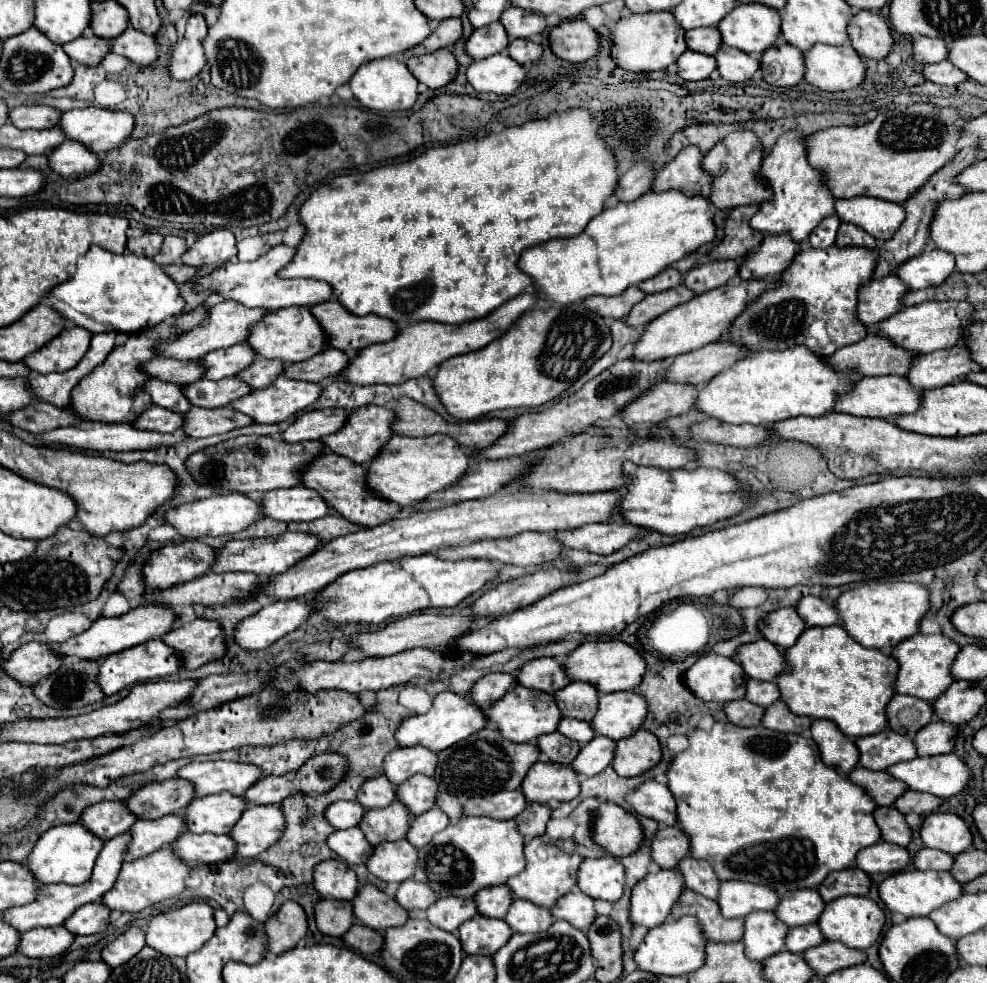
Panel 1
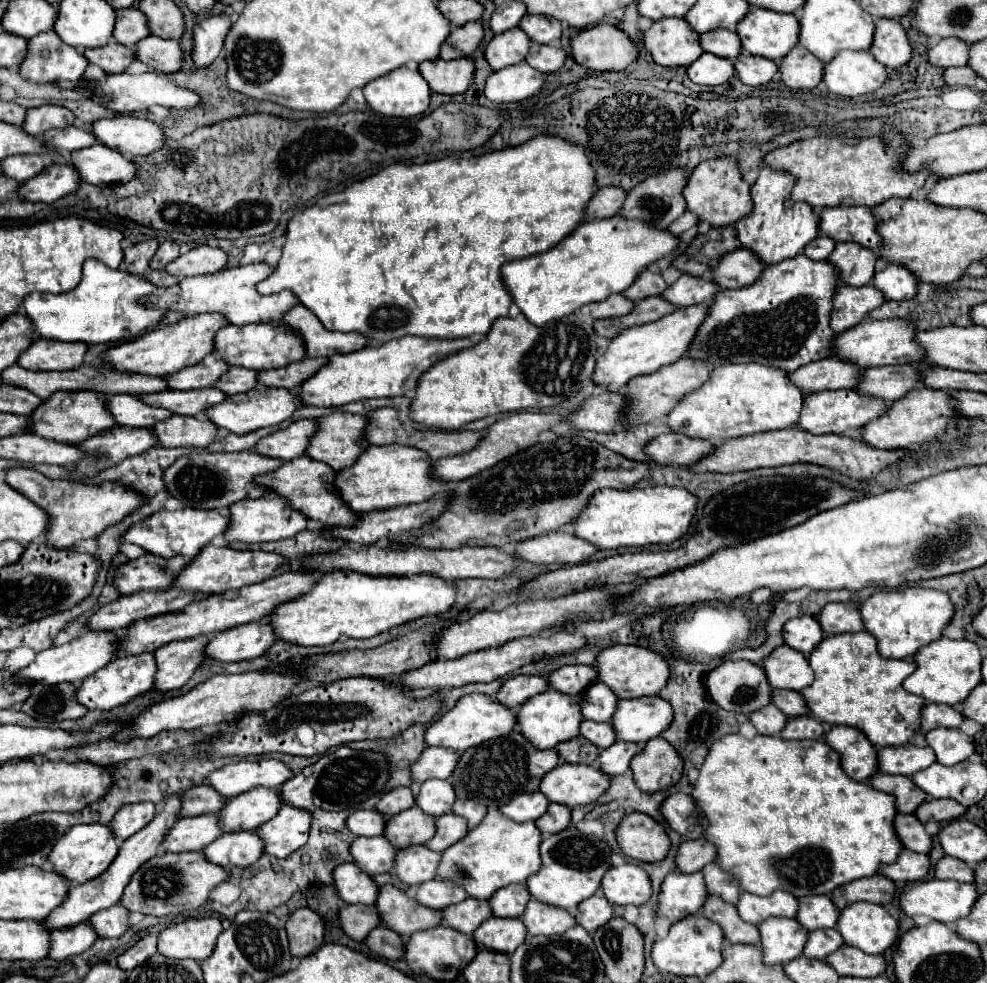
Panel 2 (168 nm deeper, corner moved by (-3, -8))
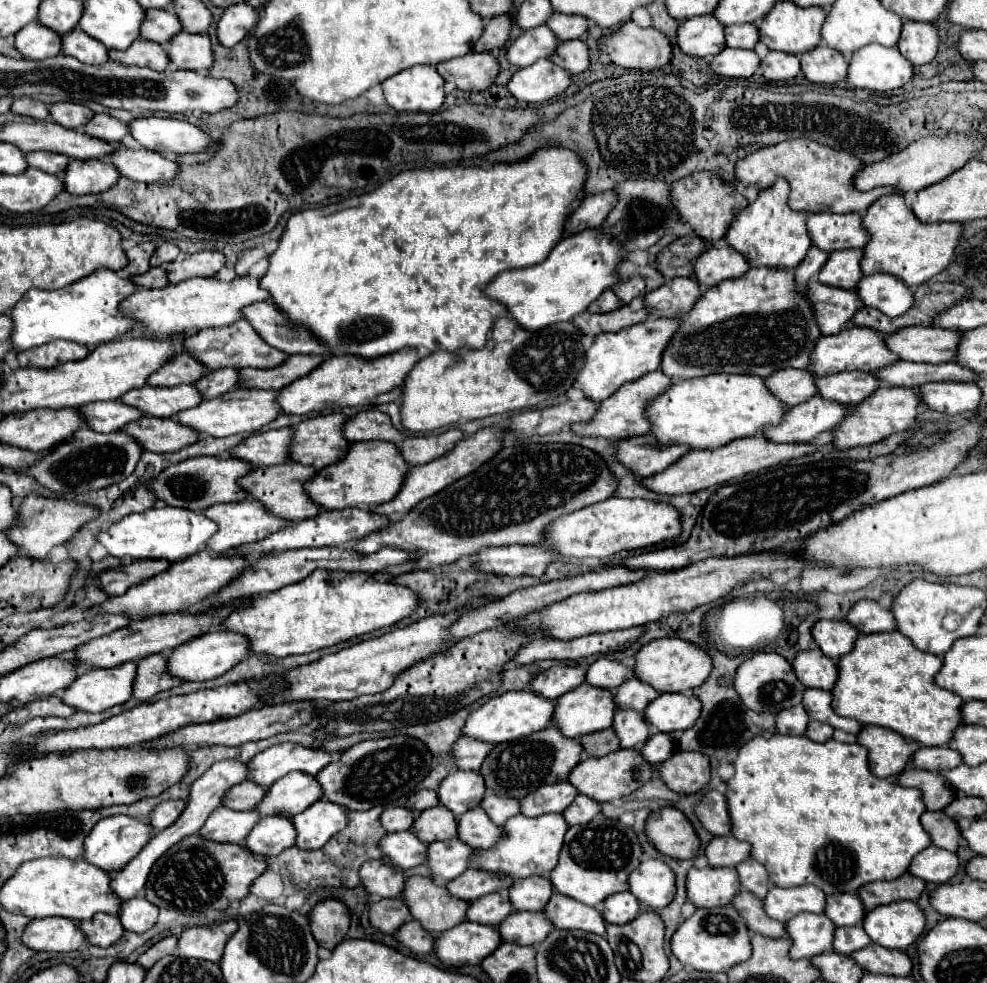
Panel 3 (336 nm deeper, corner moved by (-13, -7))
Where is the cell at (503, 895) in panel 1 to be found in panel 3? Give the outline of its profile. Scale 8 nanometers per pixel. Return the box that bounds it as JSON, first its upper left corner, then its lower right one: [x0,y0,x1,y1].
[510,876,552,910]

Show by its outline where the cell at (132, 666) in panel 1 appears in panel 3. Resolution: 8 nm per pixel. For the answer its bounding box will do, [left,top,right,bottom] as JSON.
[62,662,136,712]

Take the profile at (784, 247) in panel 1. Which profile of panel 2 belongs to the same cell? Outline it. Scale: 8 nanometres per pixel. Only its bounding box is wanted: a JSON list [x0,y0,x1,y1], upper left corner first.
[710,249,764,289]

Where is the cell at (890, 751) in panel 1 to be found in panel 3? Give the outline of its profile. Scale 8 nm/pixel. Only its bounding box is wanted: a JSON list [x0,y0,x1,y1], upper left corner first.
[910,746,962,770]

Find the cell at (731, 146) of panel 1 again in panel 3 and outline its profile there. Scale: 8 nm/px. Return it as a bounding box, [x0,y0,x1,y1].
[670,172,748,244]

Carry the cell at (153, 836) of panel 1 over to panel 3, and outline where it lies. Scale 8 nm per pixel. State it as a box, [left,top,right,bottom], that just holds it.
[200,806,260,844]

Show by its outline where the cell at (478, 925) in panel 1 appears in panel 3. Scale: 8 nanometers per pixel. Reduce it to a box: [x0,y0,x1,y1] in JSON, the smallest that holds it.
[500,912,550,946]

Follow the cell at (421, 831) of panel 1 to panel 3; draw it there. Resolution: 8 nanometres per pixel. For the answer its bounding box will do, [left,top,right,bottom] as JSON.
[458,806,502,850]

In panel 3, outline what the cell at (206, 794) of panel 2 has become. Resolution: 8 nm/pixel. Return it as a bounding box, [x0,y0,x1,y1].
[224,780,266,810]

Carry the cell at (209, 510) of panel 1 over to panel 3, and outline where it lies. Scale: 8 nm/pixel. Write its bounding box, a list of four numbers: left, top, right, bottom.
[96,508,218,562]

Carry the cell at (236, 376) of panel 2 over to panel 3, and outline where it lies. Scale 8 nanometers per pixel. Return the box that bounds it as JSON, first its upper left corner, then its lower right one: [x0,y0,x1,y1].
[194,370,238,400]

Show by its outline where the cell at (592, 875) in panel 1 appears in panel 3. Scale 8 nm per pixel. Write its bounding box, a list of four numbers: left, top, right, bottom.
[630,860,676,908]

